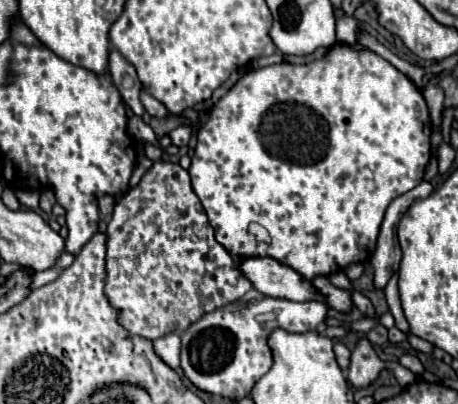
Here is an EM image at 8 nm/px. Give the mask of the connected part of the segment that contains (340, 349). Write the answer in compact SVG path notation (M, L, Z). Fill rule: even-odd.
M336 341L334 343L334 353L336 353L336 361L338 361L340 369L348 371L348 367L350 367L350 349L344 343Z

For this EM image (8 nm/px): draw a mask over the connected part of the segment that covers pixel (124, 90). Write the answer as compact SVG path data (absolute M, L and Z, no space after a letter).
M116 47L110 49L110 77L112 77L114 87L120 91L122 99L126 101L126 105L134 111L134 115L142 117L144 107L142 107L142 103L138 99L142 83L140 83L140 79L136 75L134 65L128 59L124 59Z

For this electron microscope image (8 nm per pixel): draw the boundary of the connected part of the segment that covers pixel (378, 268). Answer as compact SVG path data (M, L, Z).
M422 181L418 187L414 187L412 191L396 197L382 221L380 227L380 235L378 235L378 247L370 259L370 265L374 269L374 287L376 289L384 289L388 279L392 277L392 273L398 269L400 265L400 247L398 247L398 239L396 239L396 227L400 217L408 211L408 207L416 201L416 199L424 199L432 193L432 185Z

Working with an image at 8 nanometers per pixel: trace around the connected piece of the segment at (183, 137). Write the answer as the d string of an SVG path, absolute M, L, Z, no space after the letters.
M182 125L182 127L174 129L174 131L170 131L168 135L170 135L172 145L176 145L176 147L186 147L188 141L190 141L190 133L192 133L192 125Z

